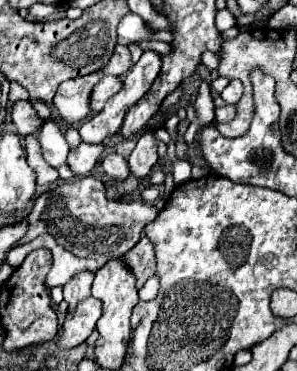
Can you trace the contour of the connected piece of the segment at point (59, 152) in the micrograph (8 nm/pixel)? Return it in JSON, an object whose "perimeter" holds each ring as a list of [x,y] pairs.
{"perimeter":[[[46,121],[40,133],[40,143],[42,143],[42,155],[44,159],[58,171],[60,178],[70,180],[73,173],[70,167],[66,167],[66,155],[70,151],[68,141],[64,139],[64,135],[60,133],[58,125],[52,121]]]}

